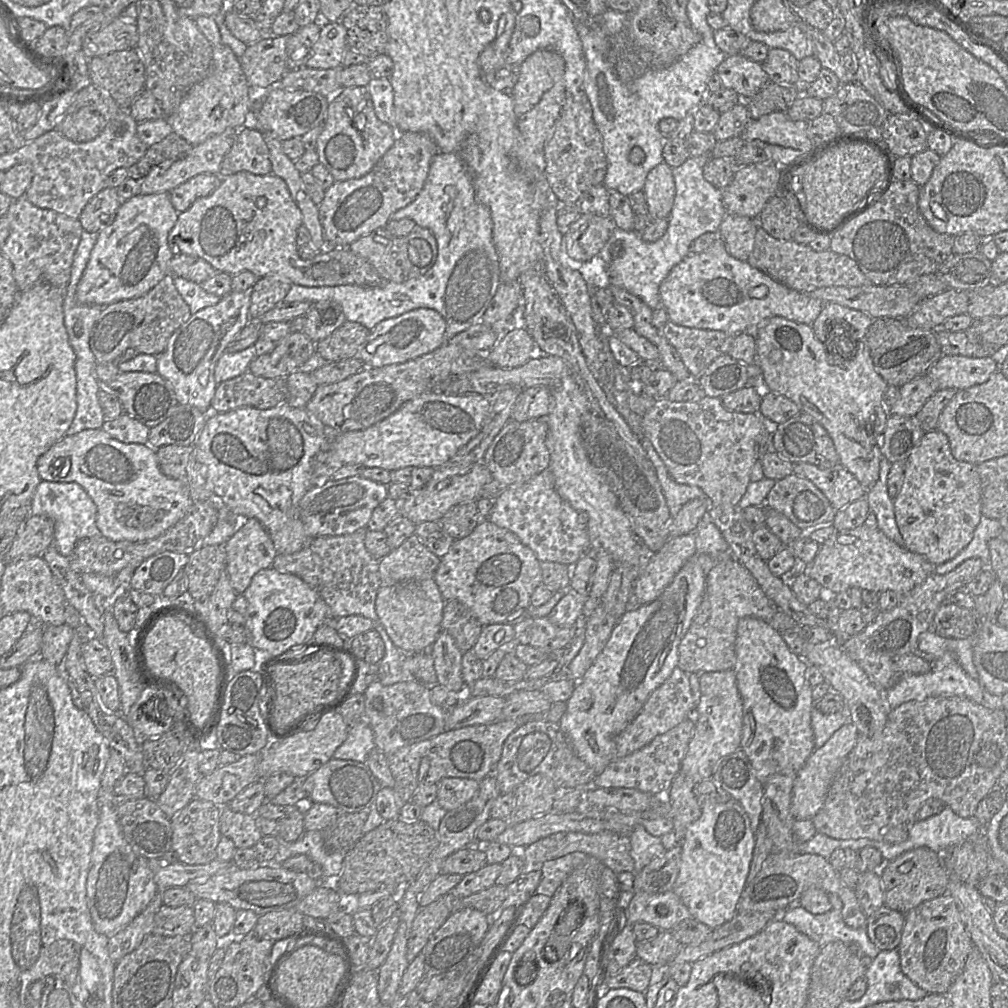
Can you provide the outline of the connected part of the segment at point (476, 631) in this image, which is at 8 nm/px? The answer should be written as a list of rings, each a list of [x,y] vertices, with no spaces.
[[[458,601],[444,602],[441,628],[454,639],[463,652],[472,650],[483,626],[475,619],[471,611]]]

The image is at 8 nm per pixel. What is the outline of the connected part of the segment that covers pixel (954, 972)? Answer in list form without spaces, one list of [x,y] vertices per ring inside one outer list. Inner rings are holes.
[[[944,894],[925,901],[905,914],[905,924],[898,945],[900,968],[927,994],[946,994],[962,972],[974,945],[954,898]]]

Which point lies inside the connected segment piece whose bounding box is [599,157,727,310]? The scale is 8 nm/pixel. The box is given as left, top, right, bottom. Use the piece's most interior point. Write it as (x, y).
(639, 267)

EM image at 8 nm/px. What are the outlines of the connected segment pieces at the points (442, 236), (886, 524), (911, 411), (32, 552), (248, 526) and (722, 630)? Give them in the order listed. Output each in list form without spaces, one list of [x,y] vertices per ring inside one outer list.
[[[437,153],[433,157],[425,184],[416,199],[390,217],[391,221],[401,219],[414,221],[417,226],[430,230],[435,237],[438,251],[437,260],[425,275],[401,284],[388,282],[379,287],[355,285],[305,287],[292,285],[283,301],[286,303],[324,300],[337,302],[342,307],[346,321],[359,323],[368,331],[371,331],[378,323],[386,319],[398,317],[415,309],[428,308],[435,310],[444,318],[446,322],[445,341],[481,322],[484,312],[502,283],[499,257],[492,239],[493,222],[491,214],[488,208],[476,200],[470,175],[459,154]]]
[[[886,458],[881,459],[879,478],[875,485],[867,491],[865,499],[869,504],[869,512],[876,516],[877,528],[890,540],[899,546],[904,546],[904,540],[895,519],[894,500],[888,494],[887,479],[891,466],[892,463]]]
[[[922,375],[899,388],[899,398],[889,410],[890,415],[915,417],[926,401],[936,392],[927,375]]]
[[[31,515],[21,525],[21,529],[9,548],[4,552],[6,563],[22,558],[42,556],[53,544],[55,522],[45,515]]]
[[[255,518],[244,520],[224,545],[226,574],[237,594],[243,594],[258,571],[271,567],[277,555],[267,530]]]
[[[733,557],[719,558],[706,577],[703,600],[678,646],[678,668],[687,674],[732,670],[736,663],[735,643],[739,620],[755,617],[769,623],[778,610],[739,561]]]

